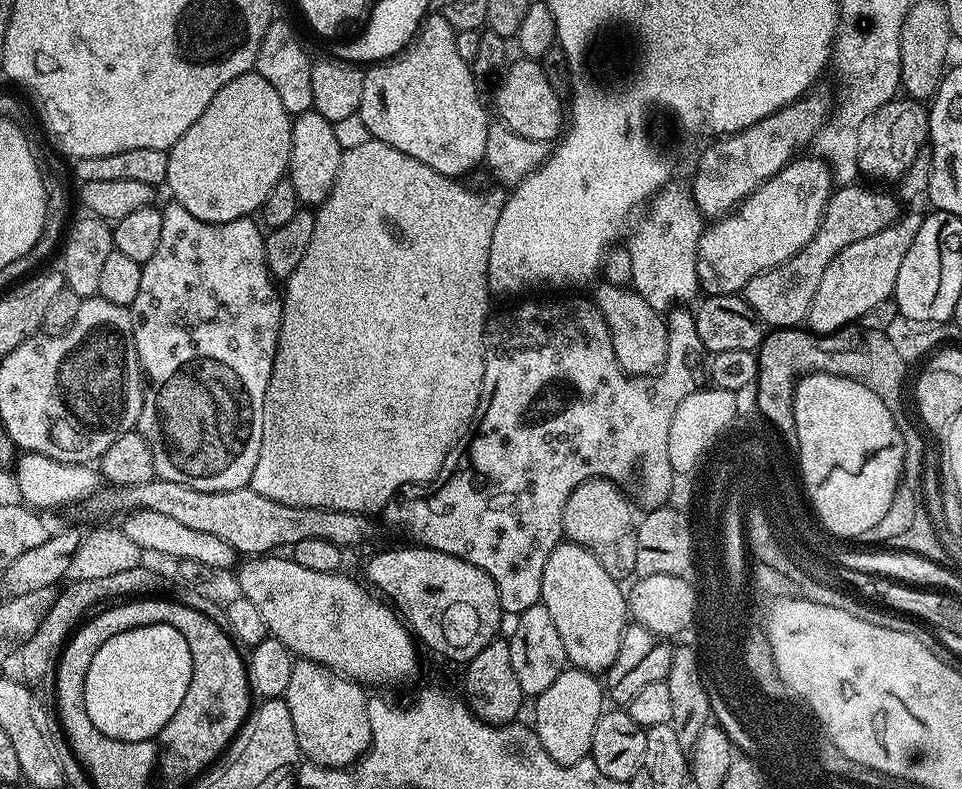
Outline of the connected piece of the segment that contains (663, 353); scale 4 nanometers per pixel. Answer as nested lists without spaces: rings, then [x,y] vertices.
[[[607,282],[601,285],[596,296],[594,295],[594,300],[610,330],[612,349],[618,358],[618,366],[630,376],[651,376],[659,373],[663,369],[664,359],[668,356],[668,326],[665,317],[656,312],[654,306],[650,306],[650,302],[646,302],[646,298],[639,296],[631,287],[619,288]]]

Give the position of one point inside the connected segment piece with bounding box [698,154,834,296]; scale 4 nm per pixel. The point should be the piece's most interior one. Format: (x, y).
(770, 226)

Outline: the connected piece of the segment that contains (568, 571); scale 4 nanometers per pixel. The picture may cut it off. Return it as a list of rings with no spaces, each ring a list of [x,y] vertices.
[[[561,542],[550,558],[546,558],[546,570],[542,570],[540,603],[550,610],[550,618],[554,618],[554,630],[558,630],[558,638],[562,638],[562,646],[568,655],[567,663],[573,668],[581,668],[583,672],[607,673],[614,658],[618,658],[618,646],[629,619],[626,592],[621,581],[610,578],[590,550],[571,542]]]

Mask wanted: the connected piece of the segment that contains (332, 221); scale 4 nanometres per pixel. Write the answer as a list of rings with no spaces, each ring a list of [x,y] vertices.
[[[369,139],[362,142],[362,146],[345,148],[340,153],[338,178],[334,178],[334,186],[328,192],[327,199],[315,209],[314,235],[310,237],[310,247],[307,248],[302,262],[294,274],[282,284],[282,322],[278,334],[278,346],[274,354],[274,366],[270,370],[270,382],[266,386],[266,398],[262,402],[262,446],[258,450],[258,462],[254,466],[250,487],[258,494],[270,498],[274,502],[282,502],[286,506],[302,506],[303,508],[329,508],[339,512],[363,512],[365,514],[379,513],[388,501],[393,499],[405,486],[424,486],[427,480],[435,481],[440,475],[440,468],[449,452],[457,447],[462,433],[473,423],[476,407],[482,394],[482,378],[484,377],[484,333],[488,316],[488,263],[490,262],[490,238],[494,238],[494,226],[498,226],[498,214],[502,210],[506,199],[505,193],[500,192],[471,192],[459,179],[443,176],[430,166],[418,162],[418,158],[410,158],[410,154],[402,154],[402,150],[394,150],[394,146],[386,146],[386,142]]]

